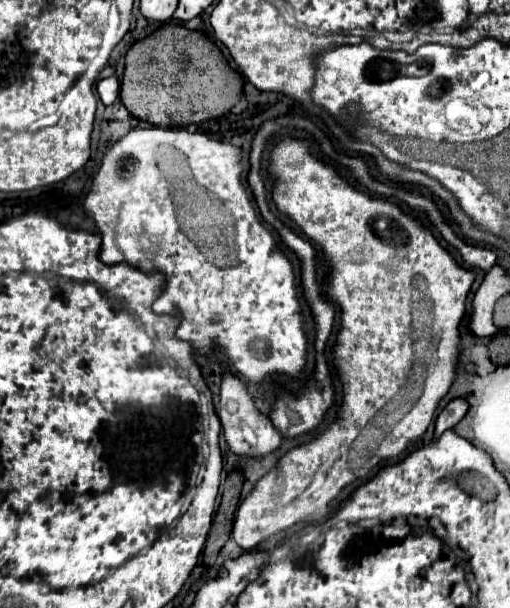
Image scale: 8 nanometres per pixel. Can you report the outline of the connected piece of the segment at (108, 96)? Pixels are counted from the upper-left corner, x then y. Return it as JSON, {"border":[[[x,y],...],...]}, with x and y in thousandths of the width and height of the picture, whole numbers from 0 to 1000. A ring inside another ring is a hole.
{"border":[[[216,125],[216,128],[204,128],[192,135],[192,158],[196,164],[216,174],[227,161],[231,161],[231,148],[235,148],[235,138],[231,138],[231,128],[227,125]]]}

